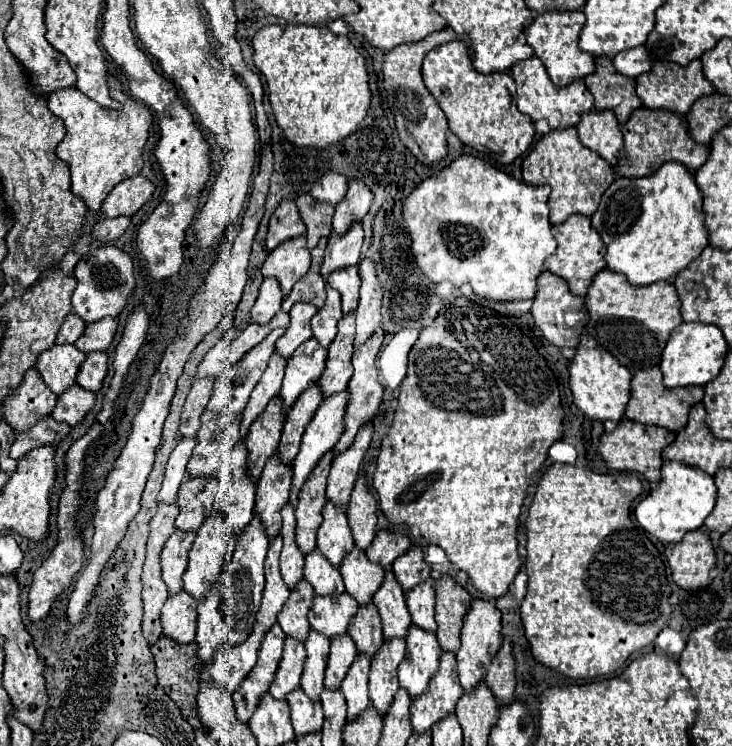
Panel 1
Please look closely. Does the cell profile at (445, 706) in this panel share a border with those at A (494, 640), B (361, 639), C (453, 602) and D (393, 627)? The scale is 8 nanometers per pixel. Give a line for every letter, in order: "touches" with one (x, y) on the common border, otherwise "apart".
A: touches (457, 673)
B: apart
C: touches (448, 651)
D: apart

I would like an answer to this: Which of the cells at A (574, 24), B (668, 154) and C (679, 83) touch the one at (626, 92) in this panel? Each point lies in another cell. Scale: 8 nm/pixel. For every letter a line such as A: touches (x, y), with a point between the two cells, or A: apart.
A: touches (594, 70)
B: touches (630, 116)
C: touches (637, 93)

